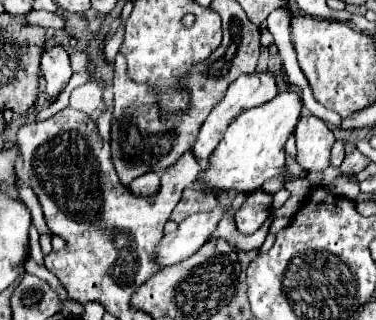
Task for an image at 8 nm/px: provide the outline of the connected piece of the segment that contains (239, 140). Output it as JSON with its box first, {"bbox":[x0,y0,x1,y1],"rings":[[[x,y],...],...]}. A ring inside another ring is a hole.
{"bbox":[205,90,309,196],"rings":[[[285,90],[279,92],[273,100],[267,104],[249,108],[243,112],[237,120],[233,120],[215,148],[211,156],[211,164],[205,172],[205,180],[221,190],[235,190],[235,192],[255,192],[263,186],[265,180],[271,178],[285,178],[285,190],[291,196],[305,196],[309,190],[307,178],[293,178],[287,174],[287,164],[285,164],[285,142],[293,134],[297,120],[303,110],[303,100],[299,92],[295,90]]]}

